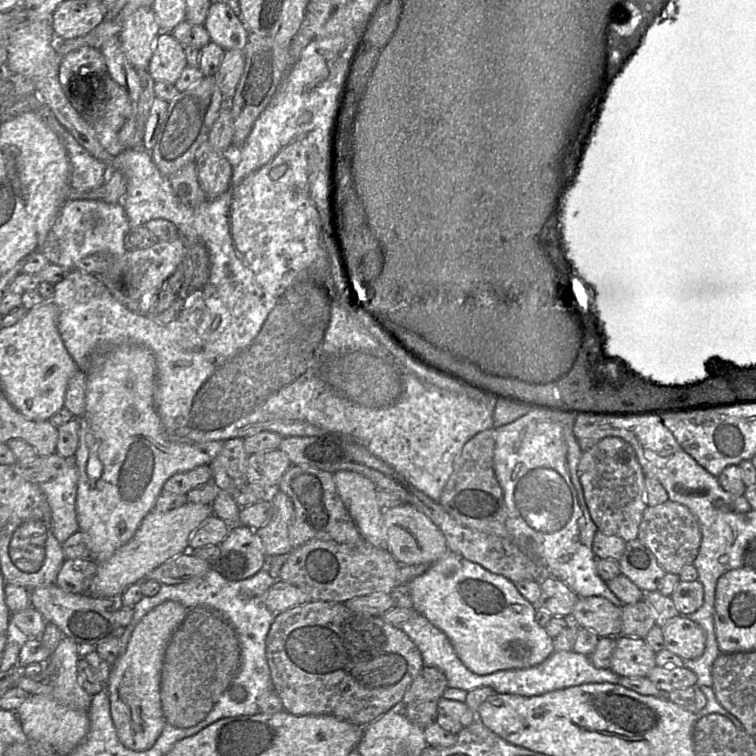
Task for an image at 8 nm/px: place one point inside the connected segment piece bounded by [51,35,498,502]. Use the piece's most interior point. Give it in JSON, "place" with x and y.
{"place":[262,346]}

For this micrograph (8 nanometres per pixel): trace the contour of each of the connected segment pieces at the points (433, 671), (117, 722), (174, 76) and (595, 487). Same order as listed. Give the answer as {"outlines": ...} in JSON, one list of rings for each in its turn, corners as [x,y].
{"outlines":[[[[424,666],[401,700],[405,716],[418,727],[426,728],[435,721],[438,701],[447,688],[447,678],[440,669]]],[[[165,601],[149,611],[139,621],[132,632],[126,650],[112,665],[107,687],[110,696],[112,720],[120,742],[134,751],[147,751],[153,747],[161,735],[167,721],[161,704],[161,675],[167,646],[188,610],[176,601]]],[[[160,32],[148,64],[148,71],[154,81],[174,84],[186,66],[184,46],[171,33]]],[[[605,437],[582,452],[578,477],[584,498],[597,529],[615,535],[625,542],[638,538],[639,525],[647,507],[645,474],[630,444],[618,437]]]]}

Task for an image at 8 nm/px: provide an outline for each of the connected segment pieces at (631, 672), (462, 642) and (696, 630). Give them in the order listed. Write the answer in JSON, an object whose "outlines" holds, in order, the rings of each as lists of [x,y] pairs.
{"outlines":[[[[622,634],[613,637],[616,637],[616,645],[609,669],[620,677],[647,677],[656,666],[656,653],[646,641]]],[[[448,551],[428,570],[408,583],[413,609],[440,629],[451,642],[461,662],[475,674],[524,669],[545,661],[553,652],[553,639],[535,621],[536,608],[507,578],[489,572],[460,554]]],[[[684,615],[669,619],[661,626],[665,649],[684,661],[697,659],[704,653],[706,633],[703,628]]]]}

